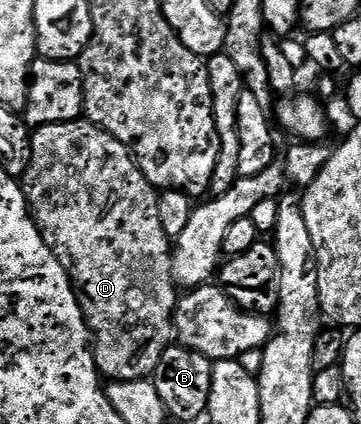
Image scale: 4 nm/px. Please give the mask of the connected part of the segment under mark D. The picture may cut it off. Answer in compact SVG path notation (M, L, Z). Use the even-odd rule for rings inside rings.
M79 118L74 123L56 123L36 128L31 135L33 148L31 161L27 165L23 176L23 190L25 199L29 203L29 210L34 221L37 222L39 233L43 241L55 253L55 257L63 265L73 283L73 291L77 294L77 304L89 326L93 359L97 363L97 370L109 381L135 381L136 379L149 379L153 374L155 365L159 365L159 357L168 349L175 339L173 330L173 312L177 309L179 288L173 282L173 253L171 250L171 235L165 232L165 223L161 220L161 203L157 200L158 188L152 187L147 177L132 153L125 148L114 135L96 127L94 123Z

